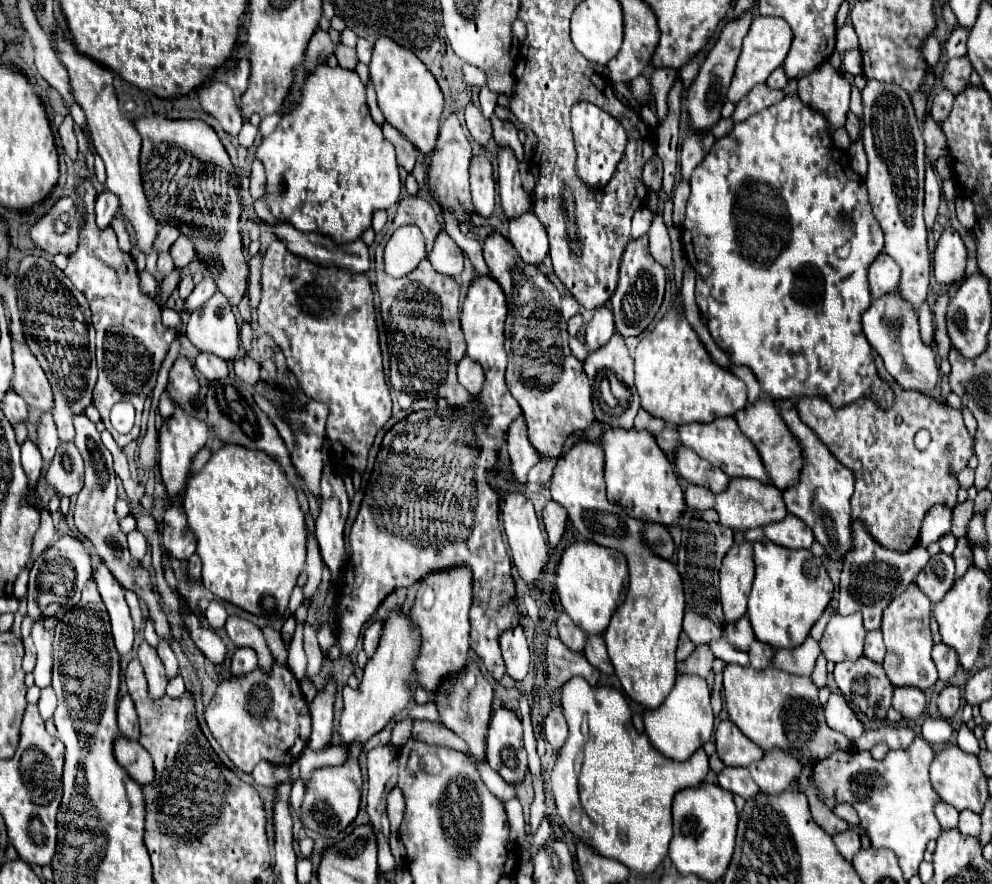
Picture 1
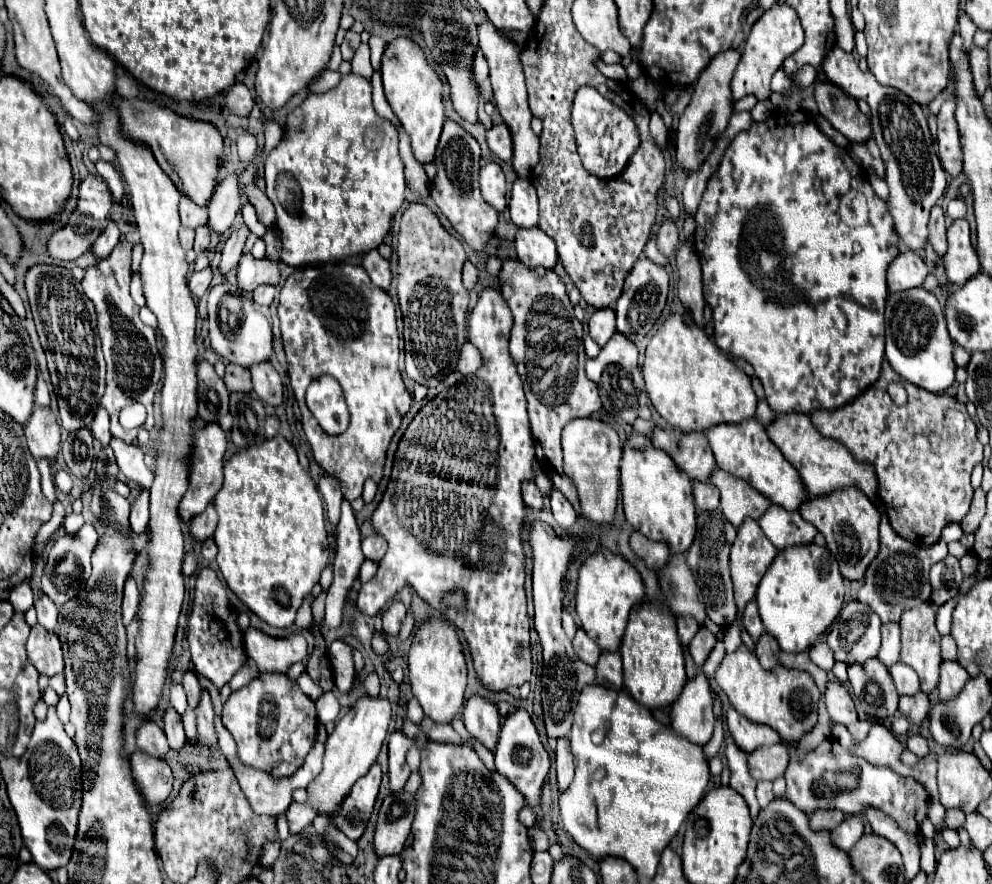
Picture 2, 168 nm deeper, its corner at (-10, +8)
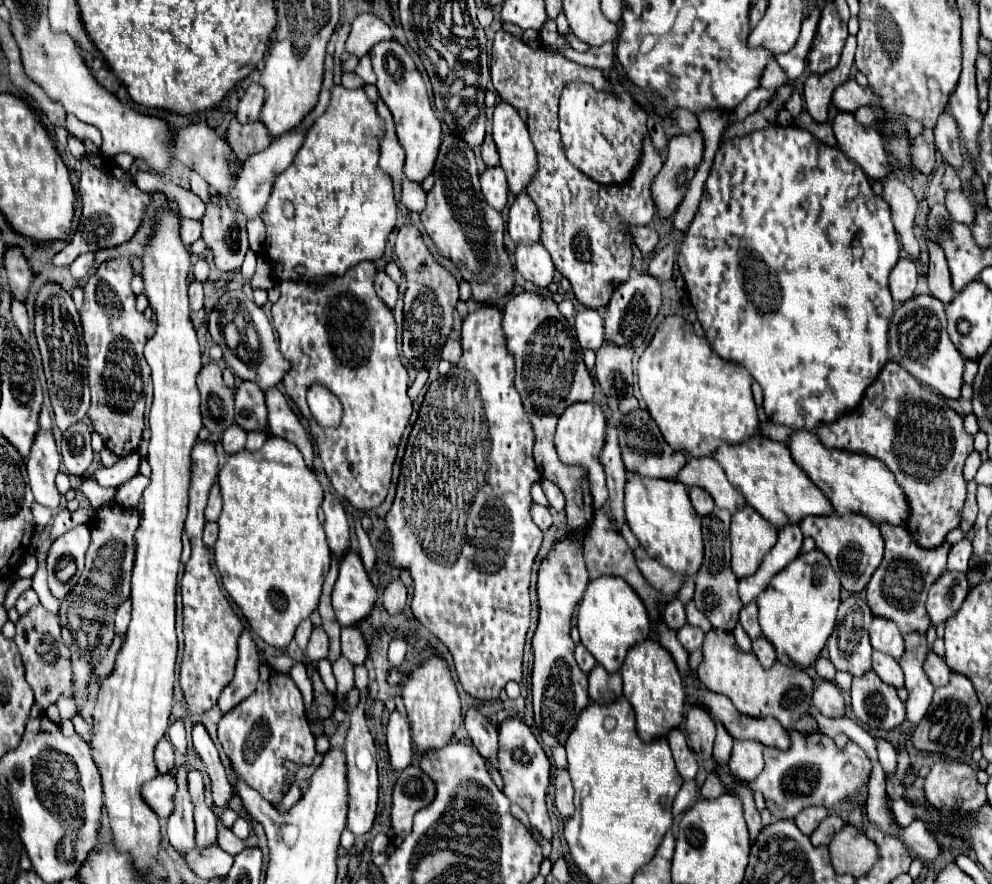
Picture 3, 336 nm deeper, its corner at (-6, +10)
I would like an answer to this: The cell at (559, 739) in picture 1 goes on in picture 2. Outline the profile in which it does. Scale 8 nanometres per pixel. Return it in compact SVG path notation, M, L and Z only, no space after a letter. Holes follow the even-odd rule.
M561 737L561 739L557 739L555 765L557 765L559 791L565 791L565 787L573 781L573 753L571 753L569 737Z

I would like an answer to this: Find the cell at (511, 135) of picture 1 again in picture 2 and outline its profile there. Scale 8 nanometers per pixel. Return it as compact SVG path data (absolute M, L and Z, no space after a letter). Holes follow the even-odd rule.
M505 123L487 131L487 143L501 161L509 163L509 159L513 157L513 135Z

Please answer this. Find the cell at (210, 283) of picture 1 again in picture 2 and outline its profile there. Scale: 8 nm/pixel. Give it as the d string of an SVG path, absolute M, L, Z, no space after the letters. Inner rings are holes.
M239 227L239 229L235 229L235 231L231 233L231 237L227 239L227 243L225 243L223 251L221 251L219 267L217 267L223 277L227 277L229 271L237 267L237 261L239 261L241 253L243 253L247 235L249 235L249 229L247 229L247 227Z

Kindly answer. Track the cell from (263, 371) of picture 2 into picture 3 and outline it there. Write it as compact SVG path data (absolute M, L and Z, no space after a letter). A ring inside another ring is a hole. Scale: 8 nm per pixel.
M271 389L265 393L267 409L269 409L269 429L273 437L281 437L293 441L299 451L303 453L305 461L313 465L313 441L305 433L305 427L299 423L297 415L289 407L287 399L281 395L279 389Z

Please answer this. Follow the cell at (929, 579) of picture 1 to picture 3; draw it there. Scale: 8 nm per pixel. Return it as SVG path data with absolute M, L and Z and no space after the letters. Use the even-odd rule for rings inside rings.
M947 571L931 587L929 597L927 597L927 611L929 611L933 627L951 619L959 611L967 593L969 593L969 585L967 585L965 573Z

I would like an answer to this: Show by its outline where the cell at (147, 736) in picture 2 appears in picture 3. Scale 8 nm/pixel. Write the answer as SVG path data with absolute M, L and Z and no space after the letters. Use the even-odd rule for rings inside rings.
M163 739L155 749L155 761L159 763L159 773L173 773L175 771L175 751L173 745Z

